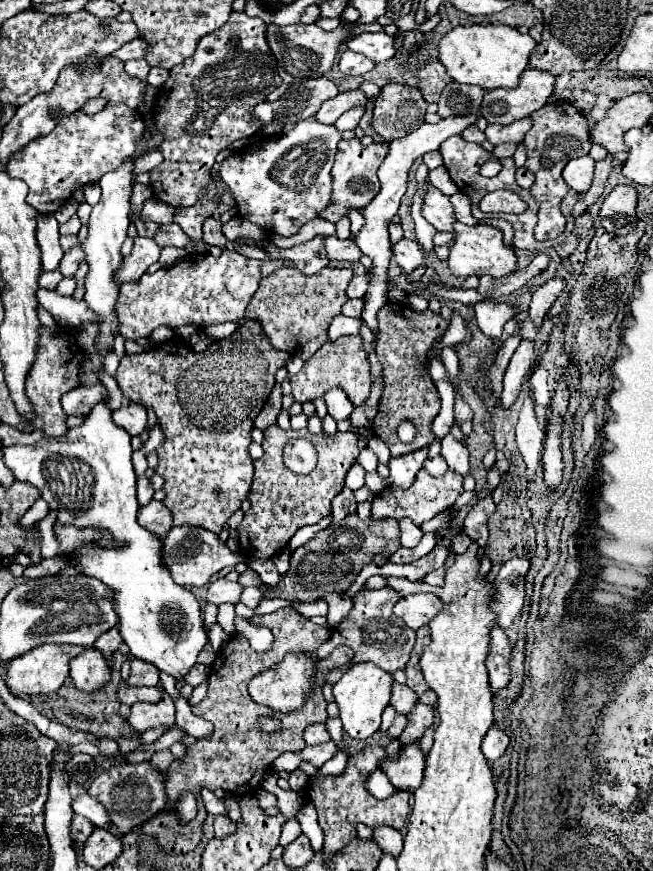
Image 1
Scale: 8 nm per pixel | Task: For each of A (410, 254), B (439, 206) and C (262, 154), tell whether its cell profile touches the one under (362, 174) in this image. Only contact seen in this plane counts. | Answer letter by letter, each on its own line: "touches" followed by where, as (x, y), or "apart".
A: apart
B: apart
C: touches (331, 179)

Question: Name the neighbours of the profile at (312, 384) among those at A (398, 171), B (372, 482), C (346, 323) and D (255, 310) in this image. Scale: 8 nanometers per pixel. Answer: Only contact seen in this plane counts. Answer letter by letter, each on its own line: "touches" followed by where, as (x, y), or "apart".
A: touches (369, 365)
B: apart
C: touches (342, 335)
D: touches (316, 351)

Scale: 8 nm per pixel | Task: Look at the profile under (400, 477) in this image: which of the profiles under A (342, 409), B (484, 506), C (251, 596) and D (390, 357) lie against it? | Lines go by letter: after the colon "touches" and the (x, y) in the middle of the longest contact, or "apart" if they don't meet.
A: apart
B: apart
C: apart
D: touches (410, 452)

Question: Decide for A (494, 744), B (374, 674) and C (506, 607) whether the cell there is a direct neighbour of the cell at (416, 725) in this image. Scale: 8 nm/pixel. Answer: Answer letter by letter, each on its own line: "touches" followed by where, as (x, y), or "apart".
A: apart
B: apart
C: apart

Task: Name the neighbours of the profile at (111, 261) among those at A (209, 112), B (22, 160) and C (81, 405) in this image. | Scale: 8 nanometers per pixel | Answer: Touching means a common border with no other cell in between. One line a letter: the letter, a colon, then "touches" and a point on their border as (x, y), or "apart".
A: touches (162, 131)
B: touches (127, 155)
C: touches (90, 384)

